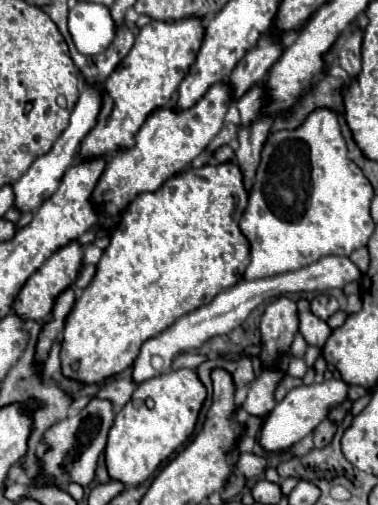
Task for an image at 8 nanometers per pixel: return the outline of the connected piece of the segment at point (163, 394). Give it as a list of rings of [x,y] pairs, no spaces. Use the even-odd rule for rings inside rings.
[[[194,369],[168,371],[140,383],[132,399],[120,409],[106,443],[106,467],[114,481],[126,487],[142,485],[162,461],[166,461],[194,431],[200,407],[206,399],[206,387]],[[146,399],[154,401],[154,409],[146,407]]]

